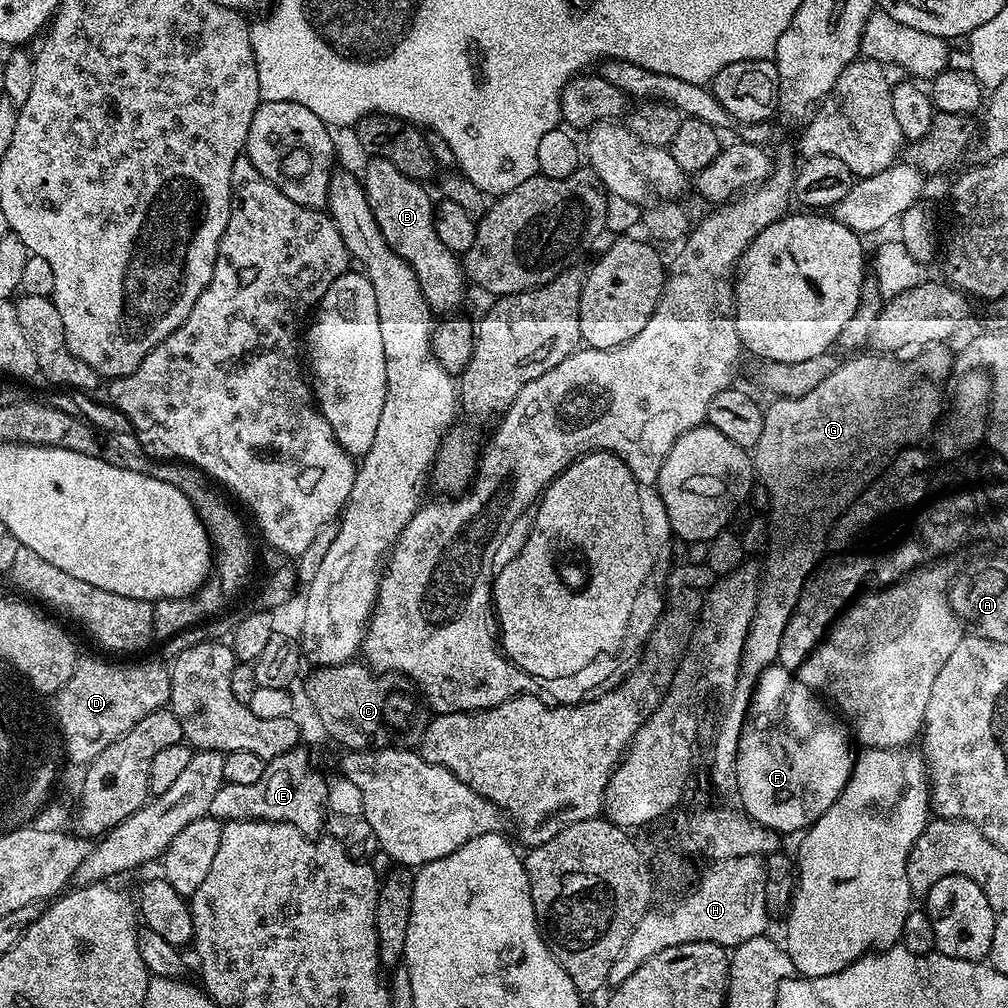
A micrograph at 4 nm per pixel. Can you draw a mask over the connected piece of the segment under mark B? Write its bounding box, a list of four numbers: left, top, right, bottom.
[362,157,466,314]

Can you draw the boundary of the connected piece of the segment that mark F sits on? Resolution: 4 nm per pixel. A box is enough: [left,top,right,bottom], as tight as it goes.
[735,666,854,834]

